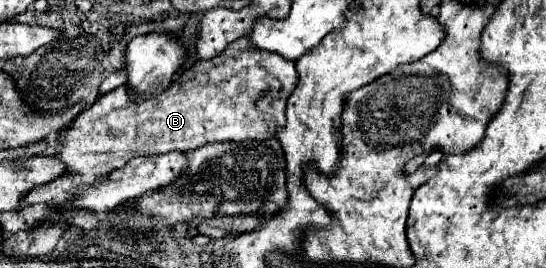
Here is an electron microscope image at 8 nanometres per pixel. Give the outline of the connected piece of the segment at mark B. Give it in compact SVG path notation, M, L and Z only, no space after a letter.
M242 37L210 61L194 61L194 65L156 99L156 103L140 101L144 103L140 107L140 103L128 95L128 87L122 85L112 93L102 95L92 107L82 111L64 133L60 133L62 149L56 155L68 165L68 175L42 187L34 187L22 201L22 207L32 203L64 205L70 201L72 187L96 183L140 155L168 151L186 153L216 141L270 139L276 135L274 125L284 125L280 107L284 109L296 83L298 73L294 61L284 61L276 53L252 49L248 37Z

